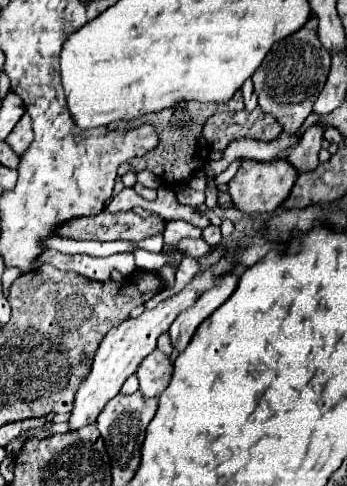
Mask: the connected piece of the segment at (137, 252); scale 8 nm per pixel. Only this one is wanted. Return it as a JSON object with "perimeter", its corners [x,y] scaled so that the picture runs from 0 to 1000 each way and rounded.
{"perimeter":[[[386,510],[380,523],[392,531],[392,547],[409,547],[421,556],[461,556],[467,543],[484,539],[484,535],[473,535],[473,523],[467,527],[450,527],[450,523],[432,523],[432,519],[409,514],[409,510]]]}

